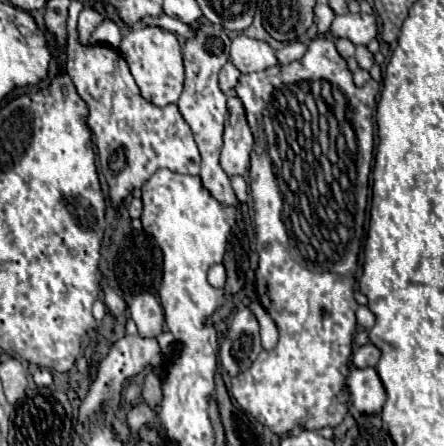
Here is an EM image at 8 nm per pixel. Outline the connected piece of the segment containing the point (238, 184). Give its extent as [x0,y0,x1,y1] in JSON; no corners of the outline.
[231,176,247,204]

